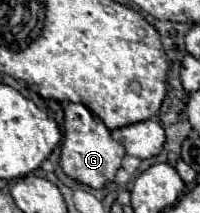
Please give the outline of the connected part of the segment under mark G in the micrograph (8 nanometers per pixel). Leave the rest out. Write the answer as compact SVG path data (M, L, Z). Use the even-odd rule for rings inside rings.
M82 103L66 105L64 109L64 143L62 143L62 155L60 155L60 167L62 171L72 177L74 181L88 185L92 189L102 189L108 183L114 181L116 171L122 167L122 157L126 155L126 149L112 139L108 127L102 123L98 115L94 115L88 107Z

